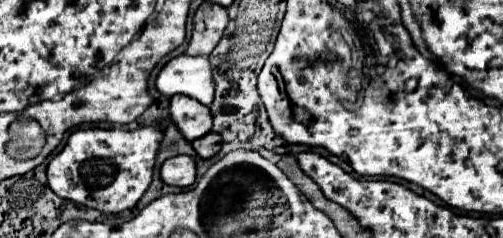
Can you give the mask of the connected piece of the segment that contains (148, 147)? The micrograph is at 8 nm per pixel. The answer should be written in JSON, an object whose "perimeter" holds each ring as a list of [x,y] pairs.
{"perimeter":[[[92,127],[74,131],[66,147],[48,165],[48,185],[58,197],[102,213],[132,209],[152,183],[160,141],[162,129],[158,127],[140,127],[134,131]]]}

